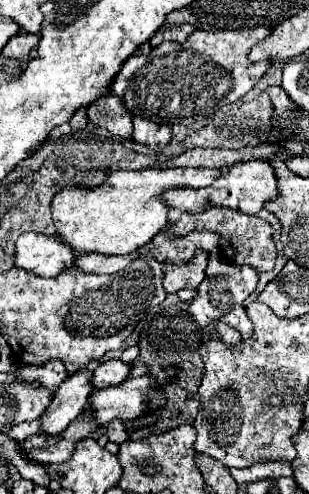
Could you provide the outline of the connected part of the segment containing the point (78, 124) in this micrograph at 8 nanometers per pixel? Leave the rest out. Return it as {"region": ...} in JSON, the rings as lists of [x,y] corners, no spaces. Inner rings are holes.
{"region":[[[84,108],[84,110],[76,110],[76,114],[72,114],[72,118],[68,120],[68,124],[64,124],[64,126],[56,126],[56,130],[52,130],[52,134],[48,136],[48,142],[44,142],[44,144],[50,144],[52,140],[60,138],[62,134],[68,134],[68,132],[74,132],[74,130],[82,130],[86,124],[88,124],[86,108]]]}

